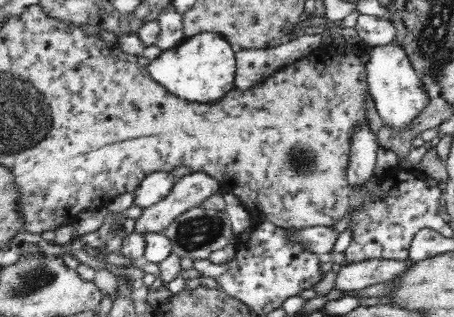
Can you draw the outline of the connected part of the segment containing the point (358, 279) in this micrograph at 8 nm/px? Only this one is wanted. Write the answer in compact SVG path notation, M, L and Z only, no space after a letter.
M372 258L342 264L337 272L335 287L345 290L363 290L372 284L389 282L403 276L414 261L411 259Z

